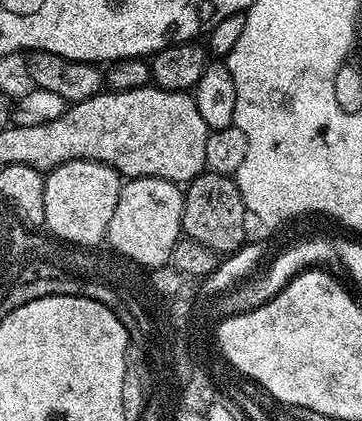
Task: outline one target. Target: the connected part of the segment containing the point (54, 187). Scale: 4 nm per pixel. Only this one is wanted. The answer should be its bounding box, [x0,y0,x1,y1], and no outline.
[44,159,123,247]

